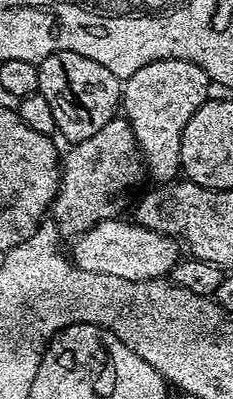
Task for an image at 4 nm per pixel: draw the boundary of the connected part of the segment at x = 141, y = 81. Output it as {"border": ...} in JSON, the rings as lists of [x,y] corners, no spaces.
{"border":[[[161,59],[133,71],[122,82],[121,113],[135,136],[138,152],[151,165],[179,165],[179,148],[185,123],[209,100],[213,83],[185,59]]]}

